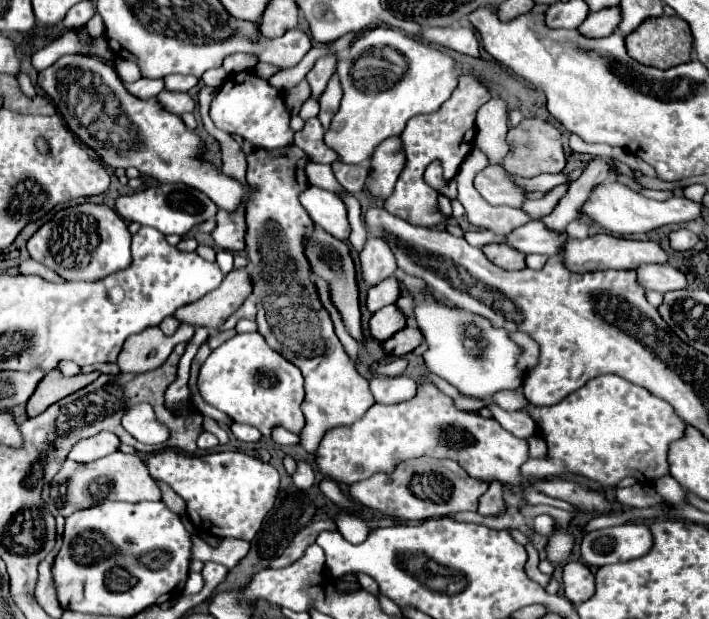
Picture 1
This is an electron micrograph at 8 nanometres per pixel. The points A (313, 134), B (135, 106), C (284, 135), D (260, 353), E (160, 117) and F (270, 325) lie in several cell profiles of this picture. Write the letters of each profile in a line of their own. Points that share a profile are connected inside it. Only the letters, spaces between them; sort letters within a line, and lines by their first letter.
A
B E
C
D
F

